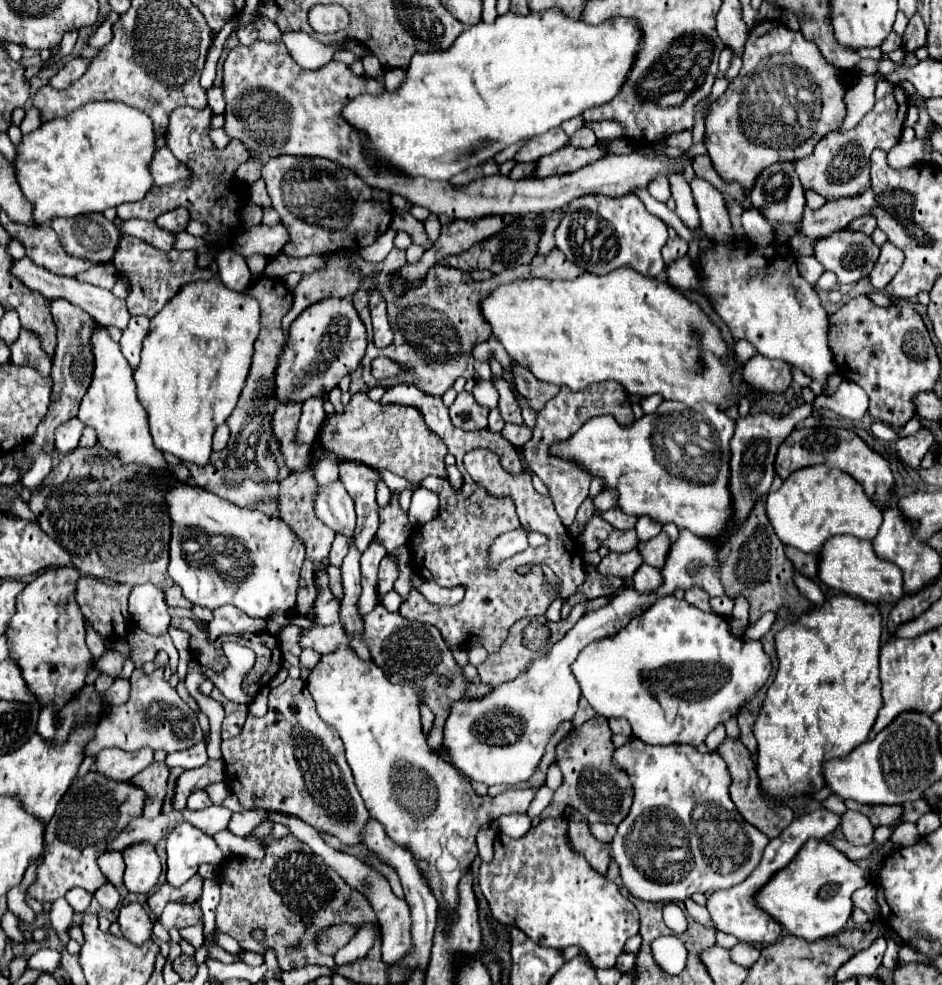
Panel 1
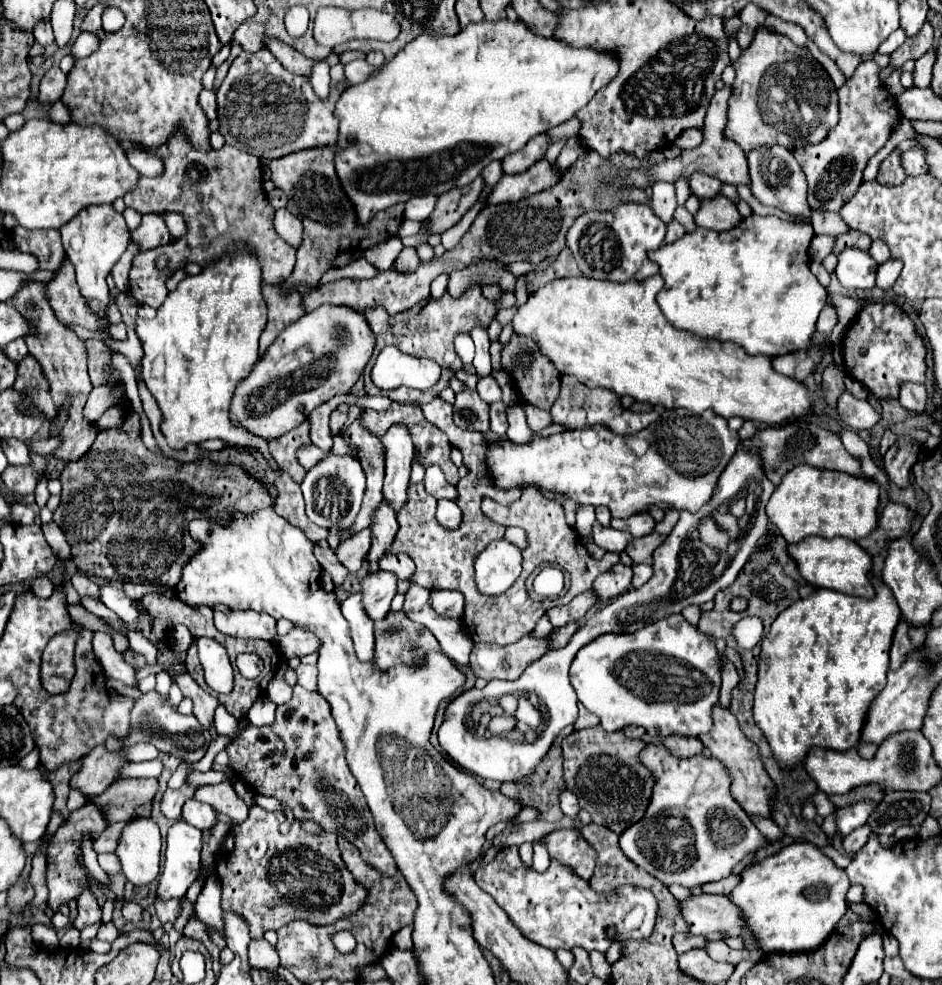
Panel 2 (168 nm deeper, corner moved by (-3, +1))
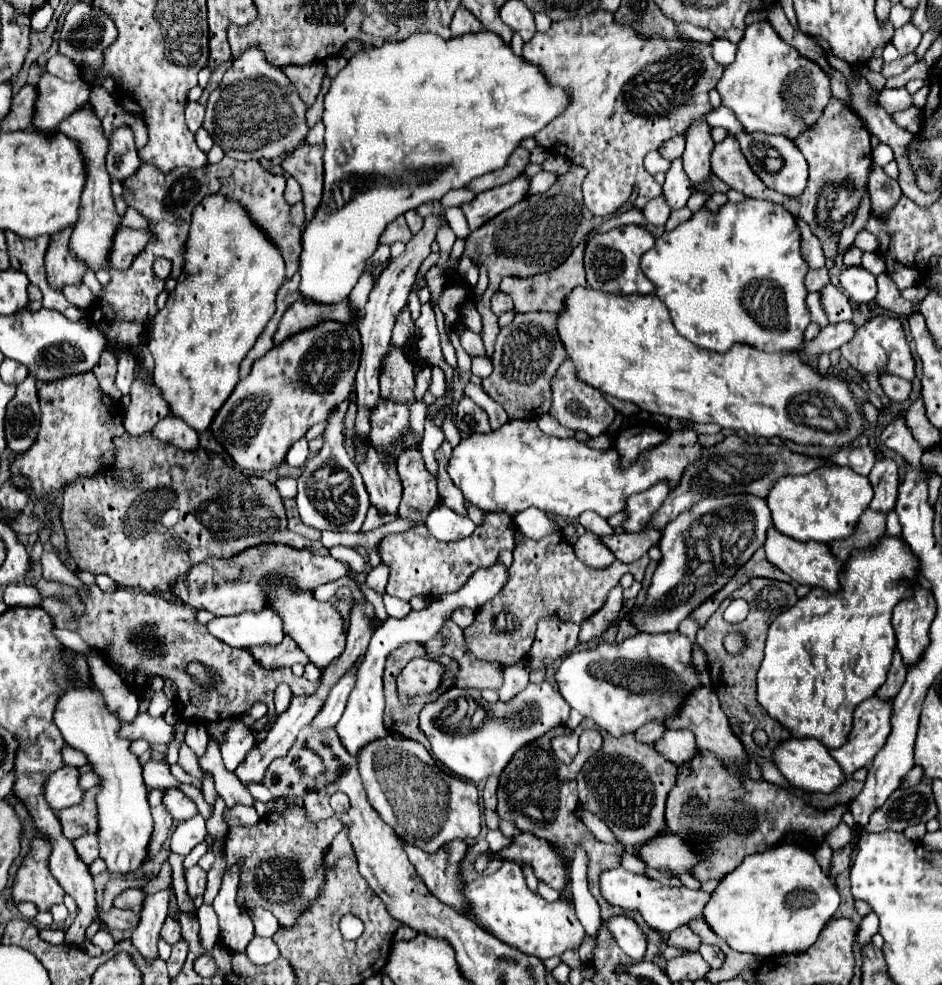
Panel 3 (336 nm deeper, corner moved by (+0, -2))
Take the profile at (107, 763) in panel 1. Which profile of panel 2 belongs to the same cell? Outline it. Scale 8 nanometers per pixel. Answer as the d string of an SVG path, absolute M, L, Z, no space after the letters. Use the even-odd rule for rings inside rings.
M98 745L86 757L82 757L82 767L70 777L70 789L78 789L84 797L96 797L106 791L106 785L118 777L118 769L124 765L118 753L108 753L104 745Z

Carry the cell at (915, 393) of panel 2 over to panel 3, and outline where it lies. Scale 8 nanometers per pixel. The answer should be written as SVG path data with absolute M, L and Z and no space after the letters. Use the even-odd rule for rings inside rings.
M881 376L879 378L883 392L889 396L889 400L893 402L905 402L909 400L911 394L911 382L897 378L897 376Z

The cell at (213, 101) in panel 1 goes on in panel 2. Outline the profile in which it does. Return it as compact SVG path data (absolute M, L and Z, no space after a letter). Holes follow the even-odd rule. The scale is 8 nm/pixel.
M202 91L200 93L200 97L198 97L198 103L200 103L200 107L202 107L202 111L204 111L204 115L208 117L208 121L212 121L212 119L216 119L216 101L214 101L214 91Z

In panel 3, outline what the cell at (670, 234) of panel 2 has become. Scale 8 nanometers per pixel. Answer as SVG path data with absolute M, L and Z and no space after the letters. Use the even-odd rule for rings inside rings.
M689 208L673 210L673 212L671 212L671 218L669 218L669 220L667 220L667 224L665 224L665 232L671 232L671 230L675 230L679 224L687 222L691 216L693 216L693 214L691 214L691 210L689 210Z

